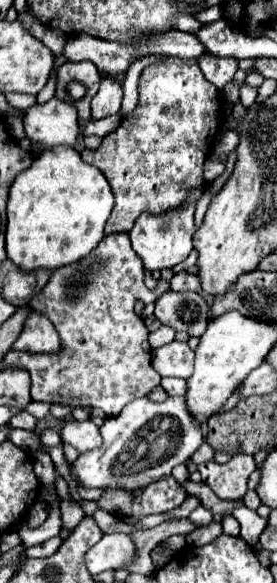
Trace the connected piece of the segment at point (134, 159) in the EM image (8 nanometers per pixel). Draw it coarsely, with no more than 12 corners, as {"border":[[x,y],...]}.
{"border":[[197,58],[153,64],[81,158],[107,178],[105,234],[203,184],[217,90]]}

